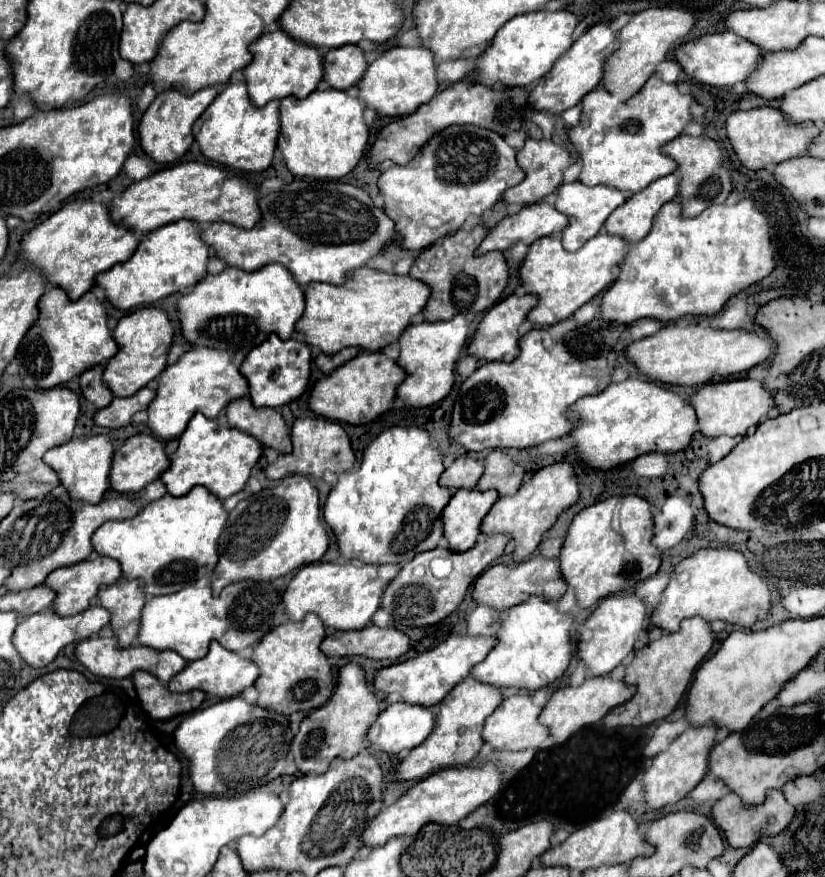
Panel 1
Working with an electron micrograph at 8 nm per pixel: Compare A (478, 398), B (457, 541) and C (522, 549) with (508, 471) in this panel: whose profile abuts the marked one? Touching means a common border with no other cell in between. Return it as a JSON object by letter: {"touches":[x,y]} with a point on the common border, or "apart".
{"A":{"touches":[496,449]},"B":{"touches":[488,489]},"C":{"touches":[516,490]}}

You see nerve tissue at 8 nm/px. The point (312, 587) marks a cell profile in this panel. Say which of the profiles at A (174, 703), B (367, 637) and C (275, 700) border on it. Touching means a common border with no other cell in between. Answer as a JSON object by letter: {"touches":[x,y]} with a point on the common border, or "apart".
{"A":"apart","B":{"touches":[353,629]},"C":{"touches":[308,614]}}

